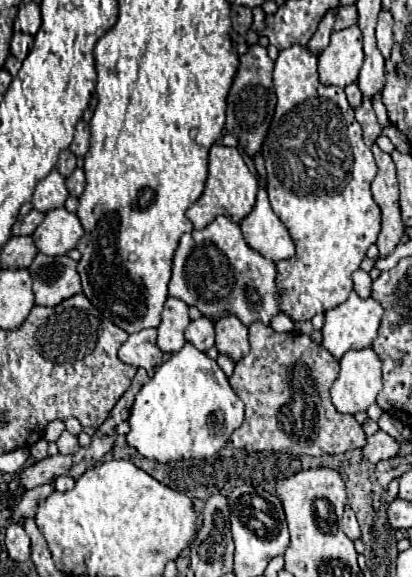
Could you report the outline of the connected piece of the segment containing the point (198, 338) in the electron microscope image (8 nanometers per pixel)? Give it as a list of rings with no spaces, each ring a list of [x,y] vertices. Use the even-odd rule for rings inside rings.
[[[201,316],[201,318],[193,320],[185,330],[185,338],[195,348],[207,352],[215,344],[215,324],[213,324],[213,320],[209,320],[207,316]]]

